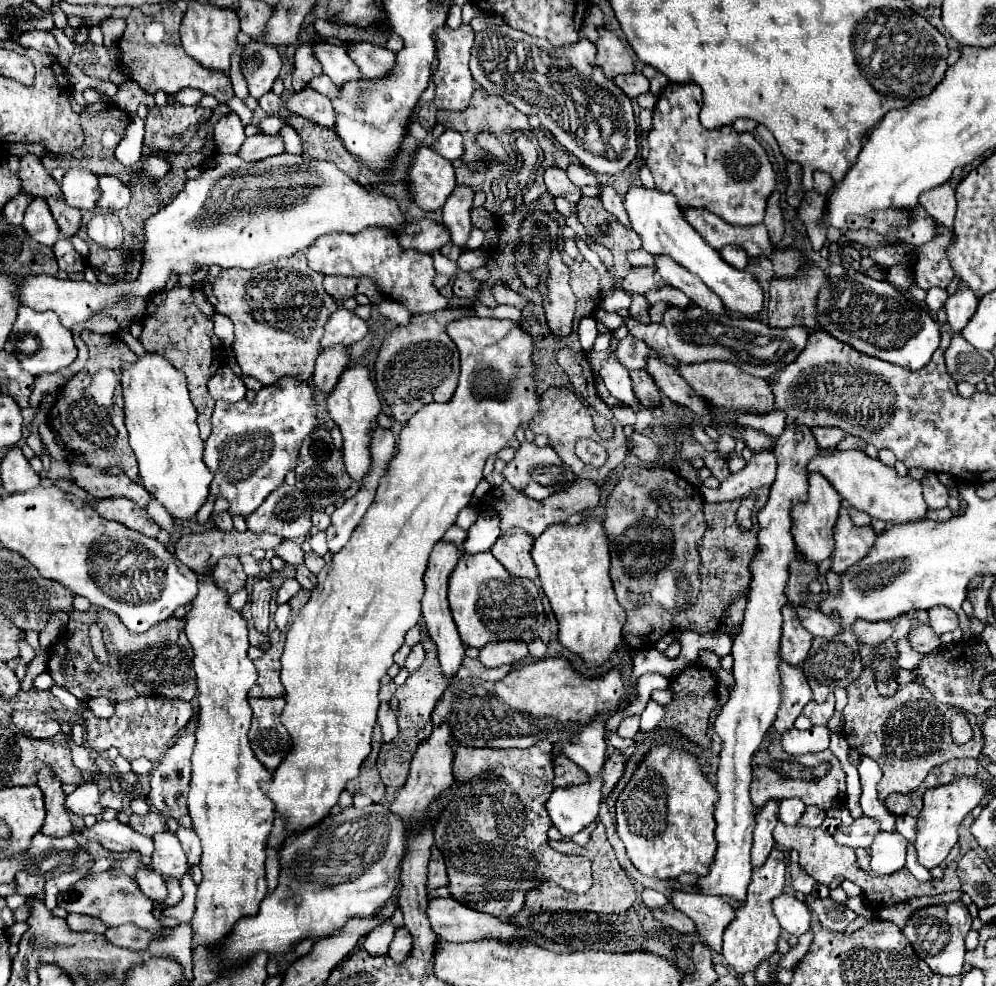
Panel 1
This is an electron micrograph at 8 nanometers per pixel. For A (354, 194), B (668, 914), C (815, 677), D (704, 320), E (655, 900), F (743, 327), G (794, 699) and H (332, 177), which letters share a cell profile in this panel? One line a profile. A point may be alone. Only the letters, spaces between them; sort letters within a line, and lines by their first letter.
A H
B
C
D F
E
G

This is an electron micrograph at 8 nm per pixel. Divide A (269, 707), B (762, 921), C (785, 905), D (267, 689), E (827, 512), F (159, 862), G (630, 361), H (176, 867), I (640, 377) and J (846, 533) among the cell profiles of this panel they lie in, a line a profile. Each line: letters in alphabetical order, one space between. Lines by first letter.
A
B
C
D
E
F H
G
I
J

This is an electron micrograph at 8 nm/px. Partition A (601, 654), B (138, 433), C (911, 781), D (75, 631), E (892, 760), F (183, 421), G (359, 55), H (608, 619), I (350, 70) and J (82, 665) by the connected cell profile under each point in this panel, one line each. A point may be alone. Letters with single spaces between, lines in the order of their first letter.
A H
B F
C E
D J
G
I

